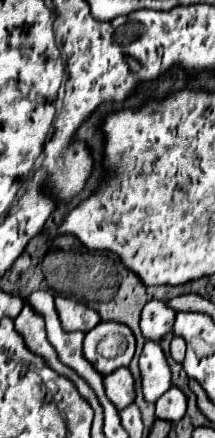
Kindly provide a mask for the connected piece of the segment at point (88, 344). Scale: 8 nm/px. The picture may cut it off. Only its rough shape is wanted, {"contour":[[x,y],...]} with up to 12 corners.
{"contour":[[98,323],[84,337],[84,357],[100,375],[134,357],[132,331]]}

